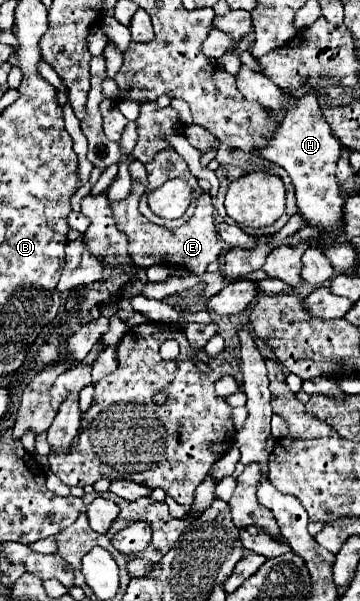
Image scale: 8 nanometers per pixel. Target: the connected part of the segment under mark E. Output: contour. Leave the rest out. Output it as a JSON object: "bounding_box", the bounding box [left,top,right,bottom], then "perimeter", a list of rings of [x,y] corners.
{"bounding_box":[113,160,221,274],"perimeter":[[[133,160],[129,164],[129,172],[133,178],[133,190],[131,196],[121,200],[121,202],[113,202],[113,218],[117,222],[117,228],[129,238],[129,256],[133,258],[133,262],[141,268],[153,266],[153,264],[161,264],[161,266],[173,266],[173,268],[187,268],[193,274],[203,274],[207,270],[207,266],[211,262],[215,262],[221,256],[221,238],[217,234],[217,226],[213,220],[213,202],[211,196],[207,192],[203,192],[197,198],[197,208],[195,214],[179,228],[165,228],[165,226],[157,226],[153,222],[149,222],[139,210],[139,198],[145,192],[147,186],[147,174],[145,174],[145,166],[139,160]]]}

